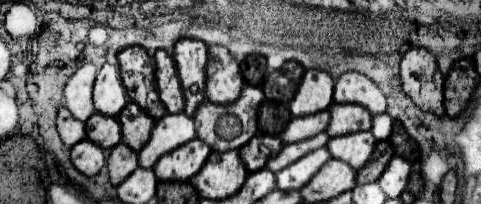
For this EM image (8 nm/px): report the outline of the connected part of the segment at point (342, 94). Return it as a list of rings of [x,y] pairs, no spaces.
[[[346,72],[334,86],[334,102],[336,104],[358,104],[370,110],[370,114],[386,112],[386,96],[380,88],[360,72]]]

